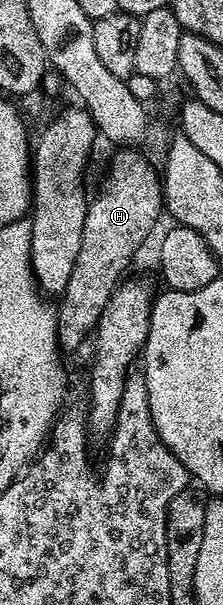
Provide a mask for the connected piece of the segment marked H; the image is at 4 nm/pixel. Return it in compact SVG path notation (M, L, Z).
M118 149L114 155L114 160L110 163L110 172L106 175L106 180L102 183L102 192L99 193L98 199L91 198L86 204L86 216L84 217L84 237L80 241L80 253L76 256L76 265L72 265L72 277L68 277L68 285L62 290L60 298L56 303L58 313L58 346L63 352L74 351L82 342L91 338L92 332L97 328L100 317L104 313L104 305L108 305L108 297L112 297L112 293L123 282L124 274L122 270L129 265L134 259L134 254L142 247L142 242L149 237L154 231L154 226L158 223L158 218L164 215L164 204L162 202L162 180L160 171L157 166L154 167L138 152L138 149Z

